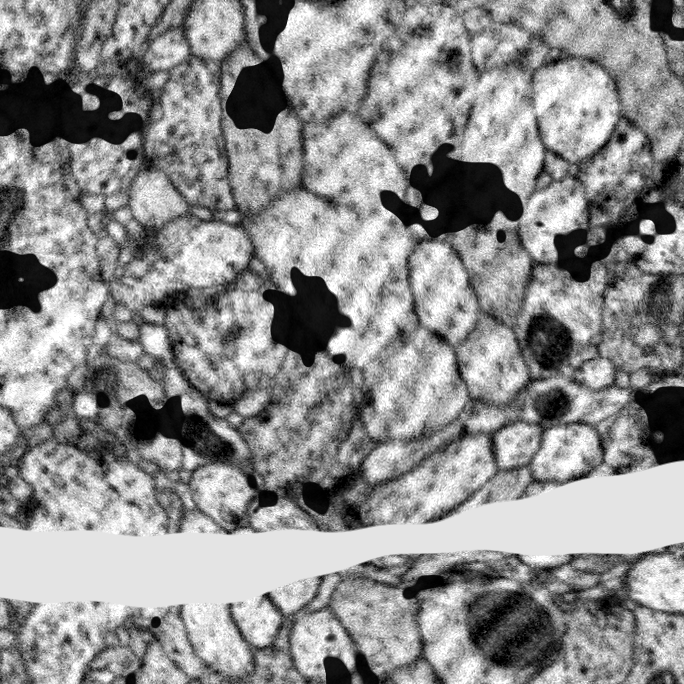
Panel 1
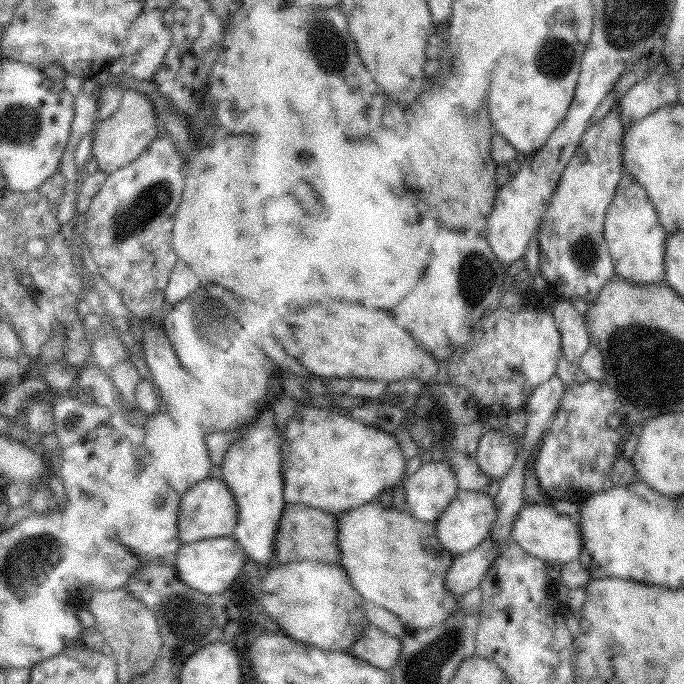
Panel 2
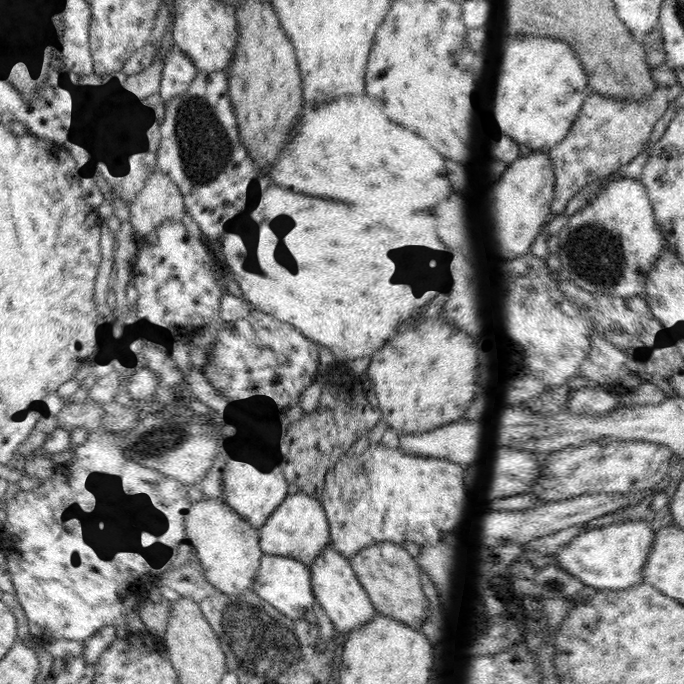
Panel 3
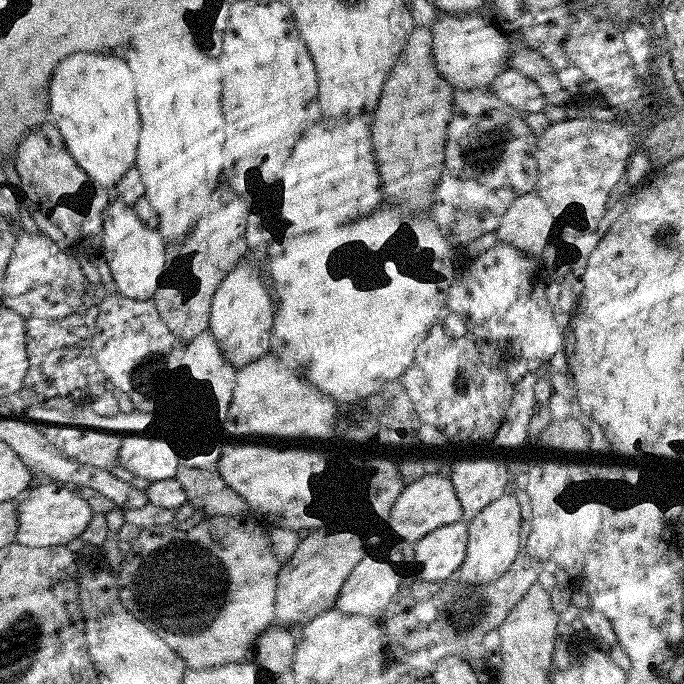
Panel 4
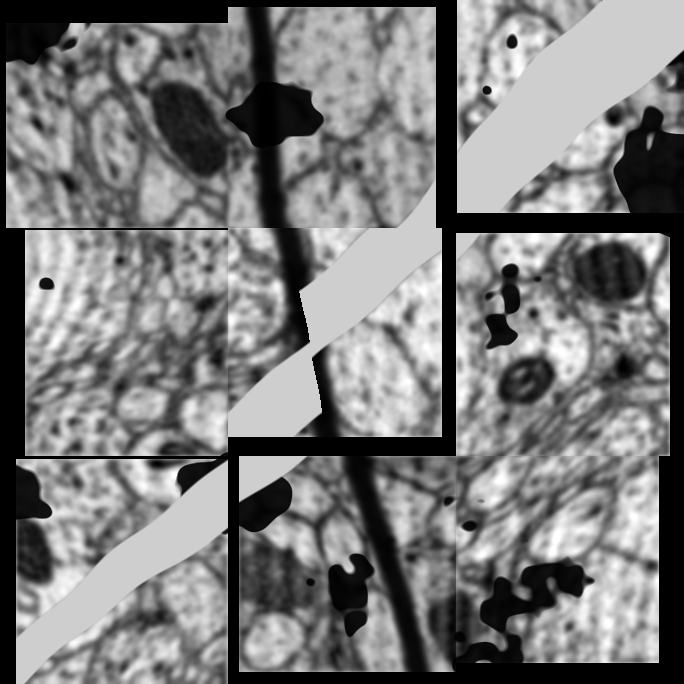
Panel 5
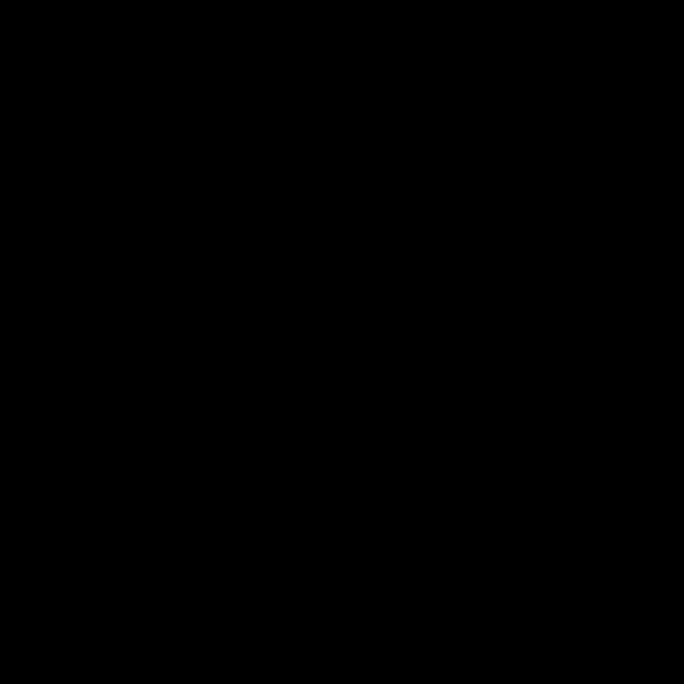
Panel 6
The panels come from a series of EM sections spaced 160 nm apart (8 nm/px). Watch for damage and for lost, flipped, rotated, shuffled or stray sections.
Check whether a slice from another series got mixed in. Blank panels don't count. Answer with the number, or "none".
none

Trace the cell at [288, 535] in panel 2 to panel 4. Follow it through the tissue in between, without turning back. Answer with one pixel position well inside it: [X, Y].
[310, 582]

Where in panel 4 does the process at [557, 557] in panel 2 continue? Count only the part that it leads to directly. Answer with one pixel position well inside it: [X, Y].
[51, 517]

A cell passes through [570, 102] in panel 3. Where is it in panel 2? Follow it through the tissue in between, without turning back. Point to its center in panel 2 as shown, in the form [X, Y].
[533, 92]

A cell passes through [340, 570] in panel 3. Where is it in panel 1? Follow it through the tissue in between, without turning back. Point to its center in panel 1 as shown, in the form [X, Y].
[321, 650]

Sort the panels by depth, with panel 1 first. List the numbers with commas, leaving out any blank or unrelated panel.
1, 4, 3, 5, 2

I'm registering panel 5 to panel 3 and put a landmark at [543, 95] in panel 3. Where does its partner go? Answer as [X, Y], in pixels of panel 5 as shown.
[592, 133]

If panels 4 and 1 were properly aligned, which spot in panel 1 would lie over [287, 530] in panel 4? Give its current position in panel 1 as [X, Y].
[399, 568]

